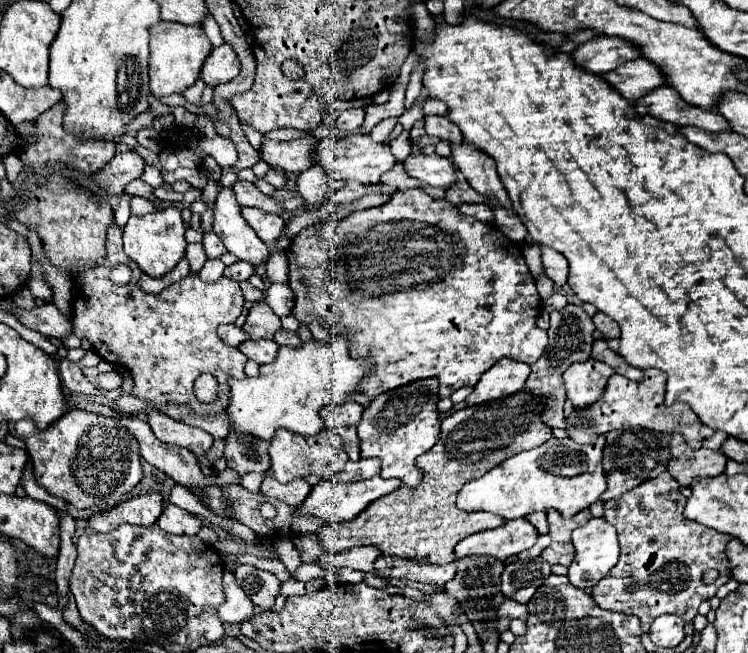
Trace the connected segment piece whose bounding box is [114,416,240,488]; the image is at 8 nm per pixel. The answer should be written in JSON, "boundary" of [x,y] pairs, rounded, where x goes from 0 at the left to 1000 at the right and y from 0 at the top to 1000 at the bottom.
{"boundary":[[[152,637],[152,640],[155,640],[155,646],[158,646],[163,655],[168,655],[168,658],[184,674],[190,701],[193,701],[198,711],[203,711],[203,714],[214,717],[217,723],[222,723],[225,729],[230,729],[238,741],[243,741],[243,744],[249,744],[249,747],[275,744],[275,741],[291,741],[291,744],[297,744],[297,741],[321,741],[321,729],[318,729],[313,720],[307,720],[307,717],[299,720],[299,723],[294,723],[294,726],[286,726],[286,729],[273,729],[273,726],[267,723],[265,708],[262,708],[262,701],[259,701],[259,695],[257,695],[254,689],[214,677],[214,674],[203,665],[198,646],[193,646],[190,640],[184,640],[184,637]]]}

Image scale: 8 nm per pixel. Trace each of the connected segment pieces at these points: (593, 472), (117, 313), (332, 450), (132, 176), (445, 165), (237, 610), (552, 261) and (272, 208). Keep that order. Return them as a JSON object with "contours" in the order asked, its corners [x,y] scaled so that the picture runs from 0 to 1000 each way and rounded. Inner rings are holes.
{"contours":[[[[802,668],[791,683],[778,683],[762,671],[735,671],[719,686],[701,689],[639,735],[628,735],[615,753],[610,775],[623,784],[658,784],[676,796],[698,793],[719,781],[746,781],[762,793],[794,772],[810,750],[805,720],[805,689],[810,671]]],[[[152,340],[144,349],[142,380],[144,392],[136,407],[99,423],[99,511],[115,518],[142,554],[171,564],[179,582],[174,603],[206,616],[211,628],[217,628],[219,619],[249,619],[270,637],[297,631],[299,622],[305,622],[302,582],[329,579],[326,542],[321,542],[318,533],[302,530],[289,511],[294,496],[310,496],[324,481],[326,453],[318,432],[294,426],[291,432],[273,435],[262,420],[254,420],[249,429],[231,435],[214,450],[195,450],[184,438],[190,413],[166,389],[163,349]],[[155,404],[168,404],[174,410],[174,435],[155,438],[144,426],[144,413]],[[270,570],[278,570],[291,582],[291,613],[281,619],[270,619],[257,600],[257,588]]],[[[430,655],[422,668],[398,668],[385,658],[369,658],[361,677],[358,695],[361,695],[361,723],[377,741],[390,738],[396,732],[409,732],[414,726],[422,726],[425,732],[444,732],[449,726],[460,726],[463,738],[479,738],[479,735],[489,735],[508,726],[505,701],[468,708],[460,692],[457,674],[449,665],[444,665],[444,658],[439,655]]],[[[179,230],[174,233],[158,233],[150,248],[144,248],[144,254],[139,254],[134,263],[126,266],[128,282],[134,285],[134,291],[139,291],[142,297],[160,297],[163,288],[187,273],[193,266],[193,254],[195,248],[190,245],[190,239]]],[[[548,236],[540,248],[537,248],[540,260],[559,273],[561,279],[572,282],[572,285],[583,285],[583,288],[602,288],[607,285],[610,276],[610,263],[604,257],[604,248],[599,242],[591,242],[586,236]]],[[[307,873],[299,876],[299,910],[302,910],[302,922],[291,931],[291,943],[299,956],[316,956],[337,946],[340,925],[318,897],[316,882]]],[[[725,380],[725,398],[727,398],[730,423],[741,435],[754,438],[757,426],[759,426],[759,398],[749,386],[743,386],[738,380]]],[[[316,276],[310,282],[310,291],[316,297],[316,309],[321,315],[342,315],[353,325],[366,325],[366,328],[377,328],[377,315],[372,309],[366,309],[366,303],[361,300],[353,300],[340,282],[334,279],[326,279],[326,276]]]]}

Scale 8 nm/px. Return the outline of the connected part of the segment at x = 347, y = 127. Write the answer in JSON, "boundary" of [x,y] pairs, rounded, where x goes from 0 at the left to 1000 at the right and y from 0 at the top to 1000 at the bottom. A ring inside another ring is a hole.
{"boundary":[[[468,165],[468,168],[463,168],[463,172],[457,172],[455,178],[452,178],[452,199],[457,202],[457,205],[471,205],[471,202],[476,202],[481,193],[484,193],[484,187],[487,187],[487,168],[484,165]]]}

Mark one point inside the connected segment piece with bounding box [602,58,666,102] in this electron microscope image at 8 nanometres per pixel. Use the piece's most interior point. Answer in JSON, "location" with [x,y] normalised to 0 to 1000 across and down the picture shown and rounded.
{"location":[848,121]}

